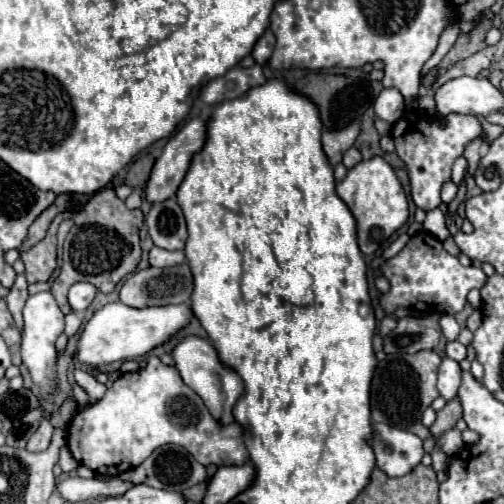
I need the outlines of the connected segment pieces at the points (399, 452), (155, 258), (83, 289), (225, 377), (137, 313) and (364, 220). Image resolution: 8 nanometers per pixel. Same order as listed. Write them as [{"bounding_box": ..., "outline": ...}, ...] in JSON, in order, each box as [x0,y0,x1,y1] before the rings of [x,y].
[{"bounding_box":[370,424,424,476],"outline":[[[374,424],[374,438],[370,444],[376,454],[376,466],[388,476],[412,472],[424,456],[422,440],[416,434],[388,424]]]},{"bounding_box":[150,246,184,268],"outline":[[[156,246],[150,250],[150,266],[154,268],[168,268],[178,264],[184,264],[184,252],[168,252]]]},{"bounding_box":[68,282,96,312],"outline":[[[78,282],[78,284],[74,284],[74,286],[70,288],[70,292],[68,292],[68,302],[70,302],[70,306],[72,306],[74,312],[84,312],[84,310],[92,304],[94,296],[96,296],[96,288],[94,288],[92,284]]]},{"bounding_box":[172,336,242,426],"outline":[[[184,336],[174,346],[172,358],[174,358],[174,366],[180,372],[184,384],[190,386],[204,400],[204,404],[210,410],[210,414],[214,416],[214,420],[218,420],[218,424],[222,424],[222,426],[232,424],[234,422],[232,406],[236,404],[236,400],[242,394],[242,380],[238,378],[238,374],[234,370],[220,364],[210,340],[204,340],[198,336]]]},{"bounding_box":[76,302,192,368],"outline":[[[122,302],[106,304],[100,310],[96,310],[92,318],[84,324],[80,338],[78,338],[78,346],[76,346],[76,358],[82,364],[94,366],[94,368],[112,364],[116,360],[142,358],[148,350],[166,342],[172,334],[184,328],[190,316],[192,316],[192,310],[188,304],[156,306],[156,308],[140,308],[140,310],[130,308]]]},{"bounding_box":[336,156,408,254],"outline":[[[380,156],[362,160],[354,168],[350,168],[346,178],[336,184],[336,194],[344,200],[344,204],[350,208],[352,216],[356,218],[358,246],[360,246],[362,254],[376,254],[380,250],[380,246],[408,220],[406,194],[394,174],[394,170]]]}]

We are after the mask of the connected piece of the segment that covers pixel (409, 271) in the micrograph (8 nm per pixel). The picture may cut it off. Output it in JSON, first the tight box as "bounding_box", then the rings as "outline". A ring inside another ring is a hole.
{"bounding_box":[380,230,486,314],"outline":[[[420,230],[414,234],[406,246],[390,260],[382,264],[384,276],[390,280],[390,290],[380,294],[380,306],[386,314],[394,314],[396,308],[408,308],[416,312],[430,312],[436,300],[436,312],[460,312],[466,306],[466,296],[474,288],[482,288],[486,284],[486,274],[482,268],[468,266],[464,268],[456,256],[450,256],[442,242],[430,232]]]}

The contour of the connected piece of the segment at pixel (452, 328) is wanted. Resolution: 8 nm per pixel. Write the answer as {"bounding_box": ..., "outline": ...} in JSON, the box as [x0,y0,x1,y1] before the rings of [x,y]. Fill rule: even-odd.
{"bounding_box":[440,314,460,342],"outline":[[[446,314],[446,316],[442,316],[440,326],[442,326],[442,334],[446,336],[446,340],[448,340],[448,342],[458,338],[458,334],[460,334],[460,326],[458,326],[458,322],[454,320],[454,316],[448,316],[448,314]]]}

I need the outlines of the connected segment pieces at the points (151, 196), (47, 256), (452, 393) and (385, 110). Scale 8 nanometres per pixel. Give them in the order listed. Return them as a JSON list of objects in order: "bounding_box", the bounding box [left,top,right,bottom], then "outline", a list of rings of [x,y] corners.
[{"bounding_box":[146,118,208,202],"outline":[[[192,118],[168,140],[146,186],[146,198],[150,202],[162,202],[176,194],[190,168],[194,152],[202,152],[206,144],[206,124],[208,120]]]},{"bounding_box":[22,228,56,282],"outline":[[[50,228],[46,238],[38,242],[28,252],[22,252],[22,262],[26,264],[26,280],[46,282],[56,268],[56,230]]]},{"bounding_box":[438,356,462,402],"outline":[[[444,356],[442,364],[438,368],[438,392],[446,402],[456,398],[458,388],[460,388],[460,374],[462,374],[462,370],[460,370],[458,362]]]},{"bounding_box":[374,88,406,124],"outline":[[[384,88],[380,92],[380,96],[376,98],[374,102],[374,112],[376,112],[376,118],[380,120],[386,120],[390,124],[394,124],[402,114],[404,114],[406,106],[404,106],[404,98],[398,90],[394,88]]]}]

